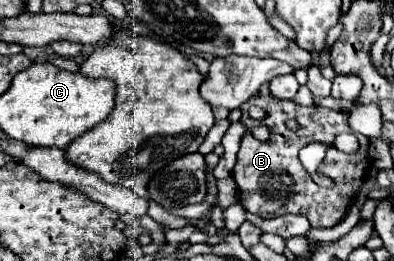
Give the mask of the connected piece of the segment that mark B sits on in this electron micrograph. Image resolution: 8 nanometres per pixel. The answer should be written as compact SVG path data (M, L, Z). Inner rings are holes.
M250 97L244 103L244 107L250 107L250 105L264 107L270 113L270 117L266 117L266 121L256 121L244 109L242 121L248 125L248 129L252 129L256 125L266 125L270 129L270 139L258 141L252 135L244 135L244 139L242 139L236 167L232 173L232 177L238 185L238 191L240 191L238 199L240 199L242 207L264 219L276 219L286 213L296 213L296 215L304 215L312 227L338 225L344 219L346 209L352 203L352 197L362 187L366 171L370 169L370 157L368 157L370 139L360 135L360 149L352 155L346 155L346 153L338 151L332 143L338 133L350 131L348 113L332 111L332 109L324 109L324 107L316 107L316 105L302 107L292 101L278 101L274 97ZM286 119L296 119L300 123L300 129L290 131L286 127ZM314 141L328 145L326 159L318 167L318 173L332 177L336 181L334 189L322 189L320 185L316 185L312 181L310 173L302 167L302 163L298 159L298 151Z

